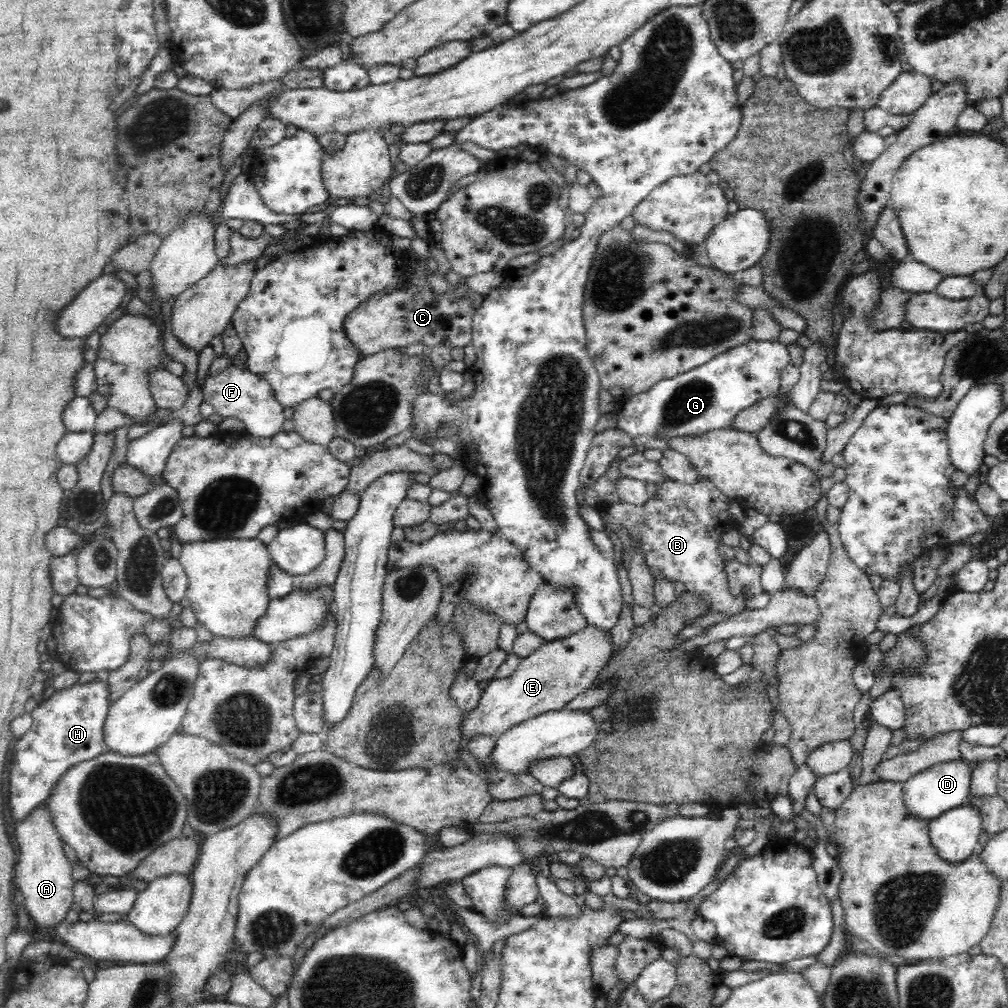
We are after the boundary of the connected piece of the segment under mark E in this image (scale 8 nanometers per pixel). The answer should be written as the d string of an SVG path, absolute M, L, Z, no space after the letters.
M586 625L585 630L573 636L545 643L531 656L522 659L510 676L490 679L476 708L461 712L458 726L461 736L469 741L476 736L496 738L524 720L565 709L572 700L596 684L601 670L612 659L613 650L611 634L595 625Z

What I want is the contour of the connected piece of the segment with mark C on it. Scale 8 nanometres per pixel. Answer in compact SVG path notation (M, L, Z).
M428 288L422 292L392 290L388 293L378 293L350 311L343 320L343 331L358 349L360 358L366 358L377 352L407 347L418 342L424 342L428 346L444 344L450 348L462 348L472 338L472 321L470 304L463 296L458 298L450 292L446 296L432 296Z

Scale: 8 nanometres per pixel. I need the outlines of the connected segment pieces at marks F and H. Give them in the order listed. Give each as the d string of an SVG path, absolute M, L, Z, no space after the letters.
M234 365L228 366L215 377L208 378L203 386L203 393L204 402L211 404L218 416L242 420L246 424L248 434L256 438L276 436L276 433L283 431L283 408L275 399L271 385L250 369L240 371Z
M94 680L50 692L45 696L46 702L31 712L33 723L28 732L16 738L14 758L10 764L8 810L14 822L23 821L34 808L46 801L57 781L70 768L107 752L104 722L110 695L108 682Z

